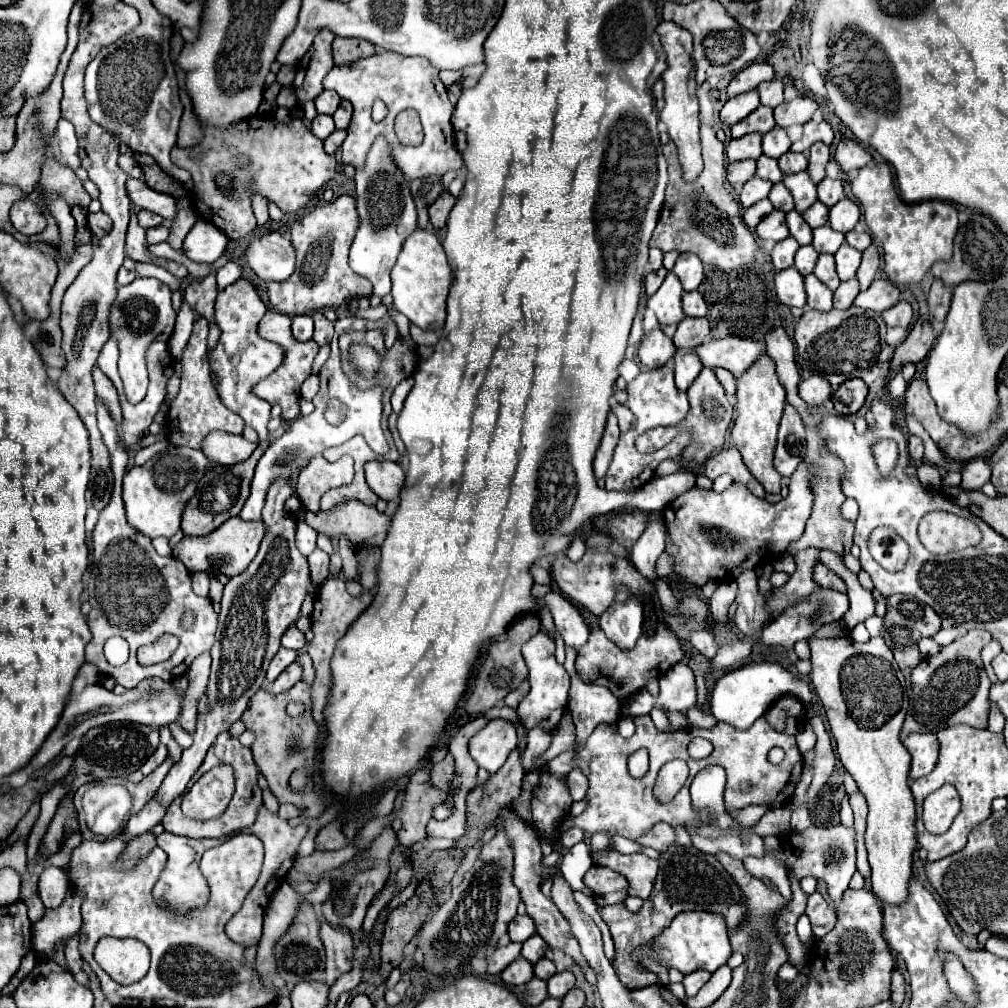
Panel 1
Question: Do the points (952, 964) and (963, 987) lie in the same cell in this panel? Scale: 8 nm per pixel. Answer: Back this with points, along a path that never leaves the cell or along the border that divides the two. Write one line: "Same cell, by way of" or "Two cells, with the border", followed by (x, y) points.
Same cell, by way of (957, 976)

